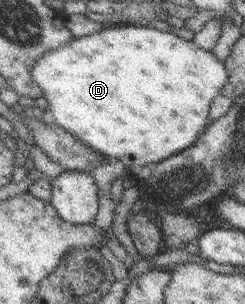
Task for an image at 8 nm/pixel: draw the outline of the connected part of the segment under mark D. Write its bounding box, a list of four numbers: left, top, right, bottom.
[29,24,227,170]

